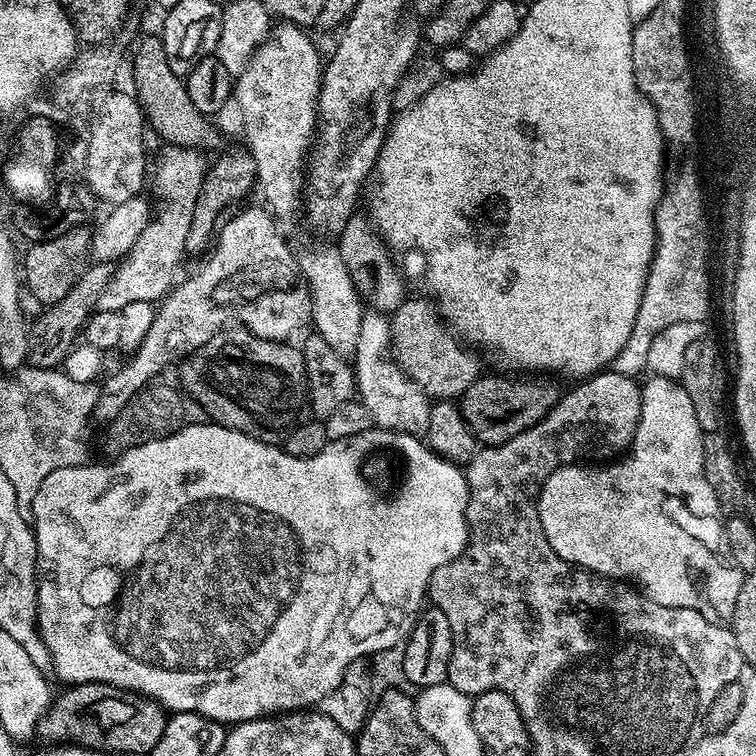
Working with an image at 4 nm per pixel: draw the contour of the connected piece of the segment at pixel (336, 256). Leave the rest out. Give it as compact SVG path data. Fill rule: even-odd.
M324 244L321 248L308 248L305 252L300 250L296 252L296 260L300 263L300 272L304 275L304 281L308 283L308 289L312 291L311 323L314 328L316 324L315 331L322 338L326 338L330 346L334 346L337 354L345 358L351 357L358 346L358 333L362 330L362 318L366 311L366 304L350 278L350 270L346 262L342 260L339 247L332 245L331 248L330 245Z

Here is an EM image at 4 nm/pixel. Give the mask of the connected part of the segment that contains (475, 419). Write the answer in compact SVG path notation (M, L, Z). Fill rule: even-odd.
M504 374L508 376L481 375L466 391L458 397L458 403L462 410L462 418L470 426L477 441L481 445L491 446L501 444L514 434L522 434L530 426L534 426L560 399L561 389L556 389L548 378L521 378L516 374Z

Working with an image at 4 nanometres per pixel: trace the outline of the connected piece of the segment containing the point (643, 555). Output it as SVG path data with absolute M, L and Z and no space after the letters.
M649 375L647 379L648 381L643 381L640 389L642 410L640 411L638 430L632 439L632 447L627 455L619 462L609 464L600 462L592 467L589 467L587 463L567 464L554 470L554 474L550 474L550 478L546 478L546 482L541 486L540 499L536 501L536 509L538 518L542 522L542 530L546 534L546 542L550 542L552 549L568 564L575 564L576 567L585 568L588 572L595 572L598 576L607 576L621 582L640 580L639 587L644 595L653 600L655 604L698 610L698 614L702 614L702 618L715 624L731 621L734 605L738 602L738 590L742 586L745 573L741 572L740 567L728 555L728 546L724 543L720 503L710 482L704 477L704 433L700 431L698 418L694 418L694 402L690 402L690 394L686 394L684 385L679 379L654 375Z

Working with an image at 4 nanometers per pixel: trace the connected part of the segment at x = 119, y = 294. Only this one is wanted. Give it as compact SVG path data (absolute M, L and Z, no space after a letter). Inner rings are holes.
M174 144L163 150L165 152L161 154L160 161L154 164L160 205L157 208L155 205L146 230L138 234L138 242L134 242L127 256L115 267L111 282L96 303L99 311L120 313L130 306L130 302L159 302L174 287L180 259L186 256L186 234L190 231L195 199L198 198L199 188L209 172L210 164L204 161L205 153L198 148L183 148Z

